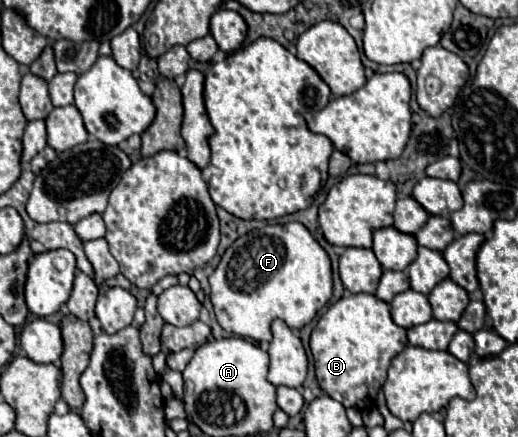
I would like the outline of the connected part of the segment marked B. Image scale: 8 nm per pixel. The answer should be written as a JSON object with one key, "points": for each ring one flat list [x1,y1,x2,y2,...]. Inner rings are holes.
{"points":[[350,294,340,298,318,320,310,336,320,390,346,408,356,406,358,410,370,410,386,380,392,358,398,356,406,344,406,330,394,324,386,302,378,300,374,294]]}

